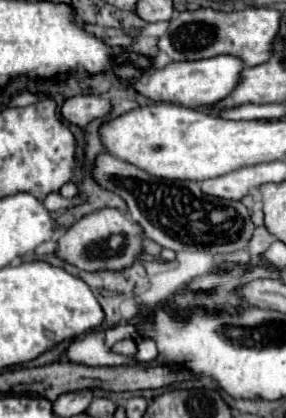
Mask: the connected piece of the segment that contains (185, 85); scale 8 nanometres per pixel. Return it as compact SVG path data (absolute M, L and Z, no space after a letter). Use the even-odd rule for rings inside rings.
M215 56L207 60L195 60L195 62L169 62L163 68L155 68L149 74L147 82L141 82L139 78L129 80L129 86L153 100L153 102L167 102L167 104L179 104L187 108L199 108L199 106L211 106L217 100L225 98L239 80L239 72L243 70L243 62L233 56Z

